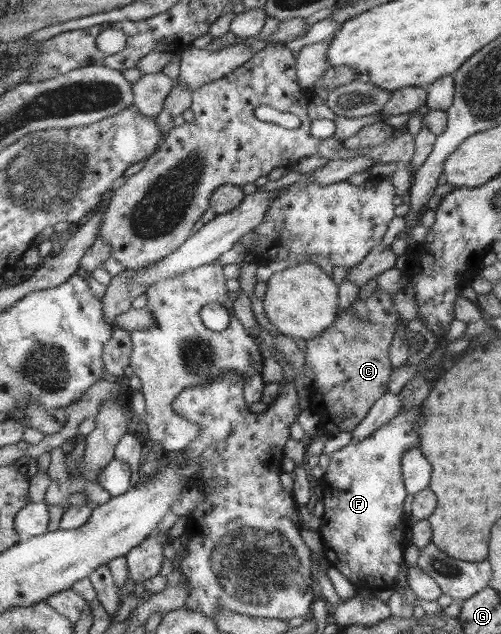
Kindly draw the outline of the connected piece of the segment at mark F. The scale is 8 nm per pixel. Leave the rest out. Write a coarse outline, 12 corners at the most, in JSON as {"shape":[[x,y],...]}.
{"shape":[[422,407],[330,454],[319,534],[357,591],[394,590],[402,456]]}

